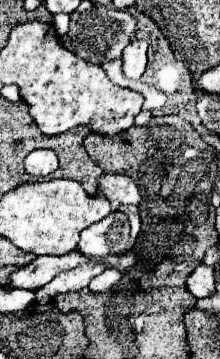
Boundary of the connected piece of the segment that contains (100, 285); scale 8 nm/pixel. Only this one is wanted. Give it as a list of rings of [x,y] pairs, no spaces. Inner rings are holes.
[[[108,268],[108,270],[104,270],[100,276],[96,276],[92,282],[90,282],[90,290],[92,292],[104,292],[104,290],[108,290],[110,286],[114,286],[114,282],[116,280],[120,280],[120,272],[116,270],[116,268]]]

